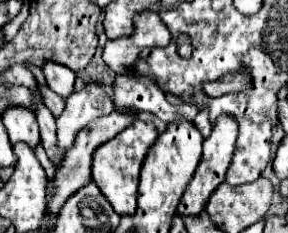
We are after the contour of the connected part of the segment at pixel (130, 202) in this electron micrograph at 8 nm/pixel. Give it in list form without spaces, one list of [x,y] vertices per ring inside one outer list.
[[[136,119],[130,127],[126,127],[122,133],[118,133],[118,137],[106,141],[106,145],[100,145],[94,153],[92,177],[94,177],[96,185],[100,187],[100,191],[106,195],[106,199],[110,201],[110,205],[114,207],[114,211],[118,211],[120,215],[134,215],[134,211],[136,211],[138,173],[140,173],[142,161],[144,161],[148,149],[152,147],[152,143],[156,141],[156,137],[158,137],[158,131],[156,131],[154,123]]]

